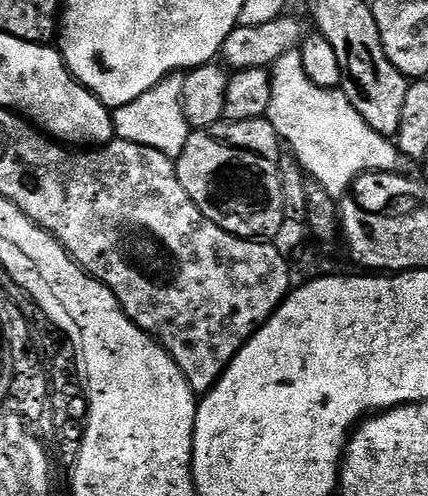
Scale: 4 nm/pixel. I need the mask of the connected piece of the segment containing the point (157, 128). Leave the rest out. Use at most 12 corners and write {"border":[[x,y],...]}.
{"border":[[183,73],[111,111],[115,137],[180,158]]}

